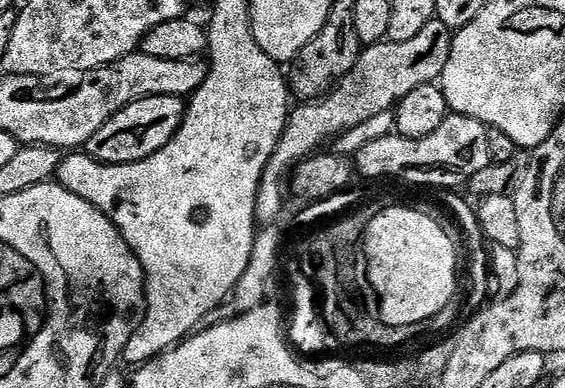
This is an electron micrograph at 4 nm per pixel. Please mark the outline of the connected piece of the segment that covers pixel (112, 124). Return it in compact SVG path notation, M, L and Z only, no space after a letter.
M150 96L139 98L128 106L122 107L117 114L110 116L94 136L90 136L86 152L99 162L106 162L108 165L126 164L146 160L154 156L178 132L178 128L184 119L186 102L184 98L174 96Z

